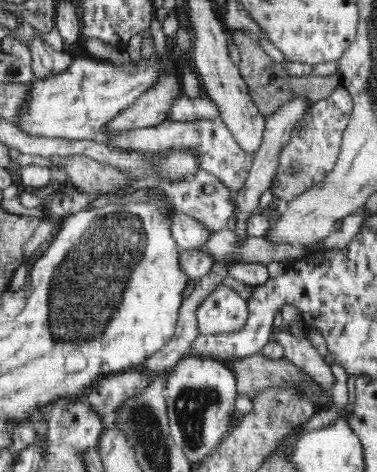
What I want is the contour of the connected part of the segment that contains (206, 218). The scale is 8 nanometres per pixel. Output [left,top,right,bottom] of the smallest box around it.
[133,169,236,234]

